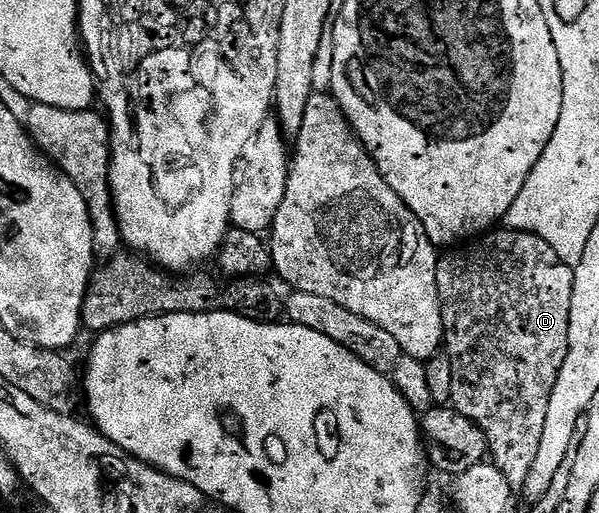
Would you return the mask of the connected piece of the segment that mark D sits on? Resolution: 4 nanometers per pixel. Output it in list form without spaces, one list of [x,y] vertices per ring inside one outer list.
[[[495,228],[482,236],[456,245],[442,255],[437,264],[437,292],[441,300],[441,316],[443,317],[443,340],[445,353],[452,362],[452,398],[450,405],[461,416],[473,420],[477,428],[485,434],[490,461],[499,469],[501,476],[512,488],[521,488],[529,476],[529,468],[533,468],[533,460],[537,460],[537,448],[541,445],[541,432],[545,429],[545,408],[549,408],[549,396],[553,396],[553,384],[557,384],[557,376],[561,372],[561,364],[565,364],[565,356],[569,352],[569,312],[573,300],[573,284],[575,271],[559,259],[557,252],[545,244],[536,234],[526,234],[520,230]]]

